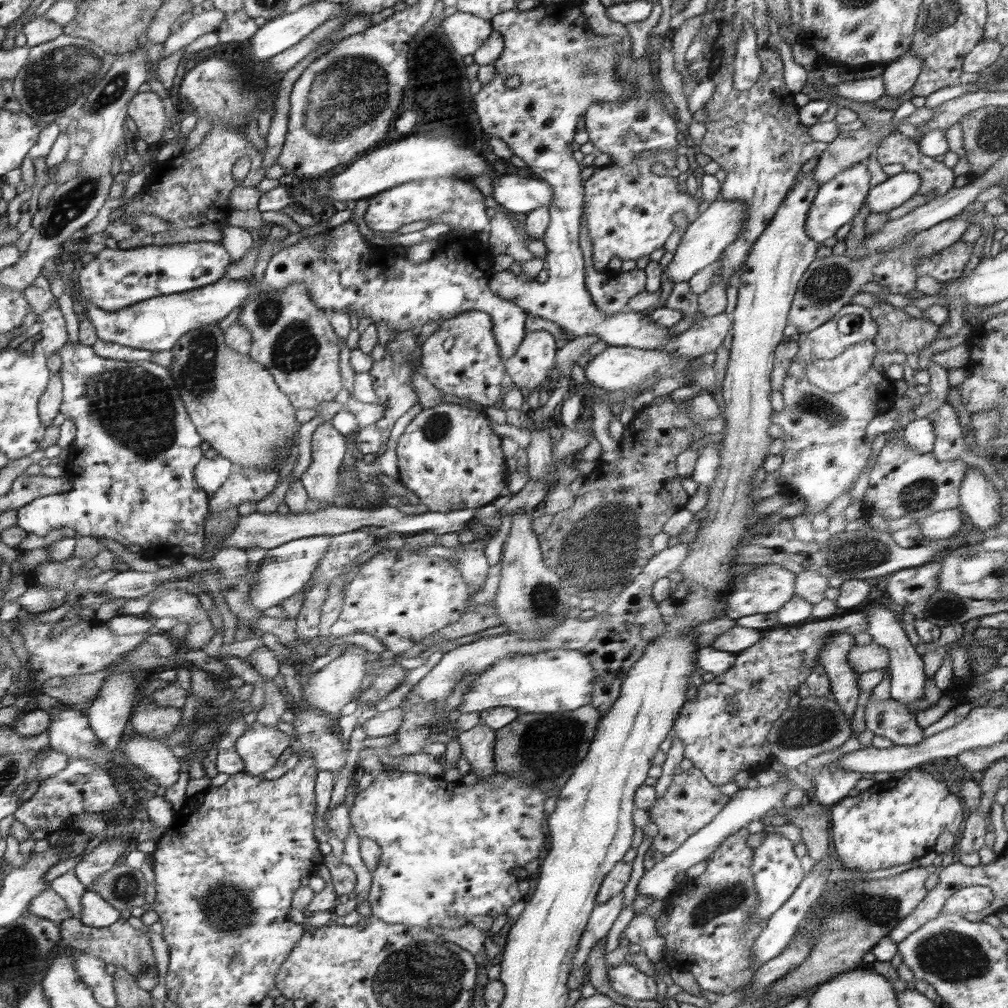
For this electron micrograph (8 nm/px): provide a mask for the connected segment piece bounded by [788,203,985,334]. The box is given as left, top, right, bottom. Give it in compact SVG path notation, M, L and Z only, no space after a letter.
M982 203L969 205L961 214L949 218L949 220L944 222L940 222L940 224L933 228L922 230L920 233L916 234L915 238L910 243L907 243L890 253L887 252L886 255L882 255L881 253L871 253L866 259L858 261L854 261L848 256L837 256L833 253L831 256L826 256L826 258L818 258L818 261L814 261L813 265L806 270L804 277L800 281L800 285L797 287L796 296L793 298L792 308L789 310L788 323L796 326L799 334L812 332L816 327L830 320L842 307L850 303L850 300L854 295L862 292L860 287L863 287L870 282L882 285L882 287L889 289L891 293L901 294L903 296L906 296L906 294L912 290L914 291L914 289L916 290L915 283L917 275L915 274L915 263L917 260L919 260L919 258L931 256L932 254L955 244L962 238L967 227L971 224L971 218L973 215L984 210L984 205L985 204Z

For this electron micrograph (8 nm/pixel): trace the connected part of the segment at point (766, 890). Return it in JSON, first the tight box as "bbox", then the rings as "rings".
{"bbox":[750,833,804,922],"rings":[[[767,833],[762,843],[753,850],[753,860],[750,863],[750,874],[754,878],[754,886],[758,892],[758,907],[752,918],[764,922],[768,920],[776,910],[780,909],[797,890],[804,878],[804,870],[800,866],[800,858],[794,852],[794,842],[780,834]]]}

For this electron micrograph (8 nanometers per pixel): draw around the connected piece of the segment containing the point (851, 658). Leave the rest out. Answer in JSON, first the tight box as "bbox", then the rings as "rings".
{"bbox":[848,642,890,674],"rings":[[[876,642],[864,646],[854,645],[848,651],[848,664],[858,674],[887,668],[888,663],[890,663],[890,654],[882,644]]]}

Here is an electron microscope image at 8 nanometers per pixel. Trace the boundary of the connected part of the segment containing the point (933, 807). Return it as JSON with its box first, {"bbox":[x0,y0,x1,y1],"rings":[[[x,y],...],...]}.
{"bbox":[829,769,966,872],"rings":[[[910,769],[899,778],[875,782],[869,789],[855,792],[829,808],[835,858],[842,868],[866,872],[922,858],[932,852],[932,846],[944,830],[959,835],[966,817],[961,801],[961,797],[946,788],[944,780],[940,782],[921,769]]]}

